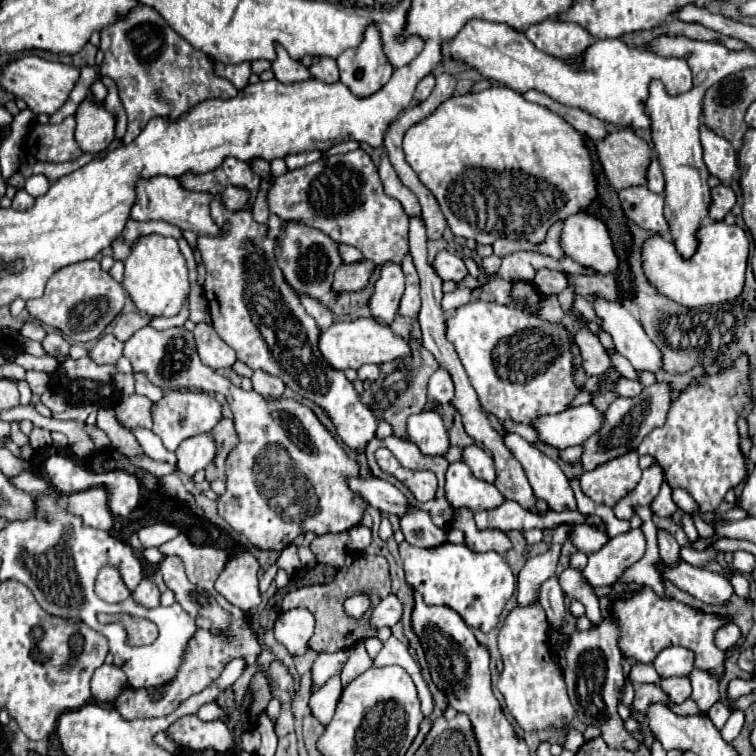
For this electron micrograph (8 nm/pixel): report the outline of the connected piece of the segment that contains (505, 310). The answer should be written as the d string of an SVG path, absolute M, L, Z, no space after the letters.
M473 299L467 305L457 307L457 313L447 321L447 339L455 345L457 355L467 371L467 377L473 389L477 391L481 407L487 413L493 413L497 419L505 417L515 423L531 425L537 417L553 415L569 409L571 401L581 393L581 387L575 385L573 379L575 375L575 363L571 351L573 337L567 339L567 329L557 323L543 321L517 307Z

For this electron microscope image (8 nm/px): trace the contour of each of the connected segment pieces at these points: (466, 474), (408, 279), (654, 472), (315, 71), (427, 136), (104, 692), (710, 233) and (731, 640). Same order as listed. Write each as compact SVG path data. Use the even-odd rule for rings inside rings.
M465 461L449 465L445 477L445 495L451 507L455 509L467 507L471 511L495 509L505 499L495 485L475 479L475 475L471 475L471 469L467 467Z
M407 255L407 259L403 259L401 267L403 267L403 273L405 273L405 293L401 297L399 313L415 317L419 313L419 307L421 307L421 299L419 299L419 275L417 275L415 265L413 265L409 255Z
M653 463L651 467L647 467L643 471L643 477L639 481L639 485L635 487L635 491L631 495L627 495L627 499L621 499L617 505L615 505L615 515L619 519L631 519L633 517L633 511L627 511L631 507L635 507L635 503L639 505L651 505L651 501L657 497L661 485L663 485L663 479L665 479L665 469L659 465L659 463Z
M321 57L317 59L311 67L309 67L309 73L325 83L335 83L339 81L339 69L337 69L337 63L335 59L331 57Z
M493 85L485 91L479 93L465 93L465 95L453 95L447 101L443 101L431 115L423 117L421 121L413 123L403 137L403 153L405 153L405 161L411 165L411 169L417 173L417 177L421 179L421 183L435 195L447 225L451 227L453 235L459 237L471 237L477 243L493 243L499 237L507 237L507 239L529 239L533 243L541 243L545 239L545 233L549 229L549 225L557 219L565 219L573 213L577 213L581 207L587 207L593 197L595 197L595 181L593 181L593 171L591 171L591 155L583 143L583 135L579 131L575 131L565 119L561 119L559 115L555 115L553 111L549 111L547 107L541 107L537 103L529 103L525 101L517 91L509 89L509 87L499 87Z
M101 665L91 679L91 693L99 703L113 703L127 687L127 675L115 665Z
M709 223L695 231L697 251L693 257L685 259L671 239L663 235L647 237L641 249L643 273L647 281L665 297L673 299L683 307L703 307L711 303L733 301L743 291L745 267L749 255L747 233L739 225L727 223Z
M729 623L727 627L719 629L719 635L715 635L715 643L719 643L719 649L729 649L737 643L737 639L741 637L741 629L735 623Z

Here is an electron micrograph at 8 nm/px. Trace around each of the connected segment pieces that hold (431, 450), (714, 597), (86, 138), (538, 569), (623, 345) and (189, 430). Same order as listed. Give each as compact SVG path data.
M421 411L419 415L411 415L411 419L407 419L407 433L425 455L443 457L449 451L449 433L437 411Z
M659 561L657 569L665 581L671 581L675 587L691 593L705 603L721 605L733 593L731 583L721 573L693 567L685 561L679 561L677 565L667 565L665 561Z
M85 99L77 107L75 119L75 141L81 151L103 151L115 139L115 117L103 105L95 105Z
M559 525L553 535L553 547L545 555L529 559L525 563L523 571L517 577L519 579L519 587L517 587L519 605L531 603L531 599L537 599L539 597L539 583L543 583L545 579L555 575L561 541L565 541L567 533L569 533L569 525Z
M593 295L593 309L601 319L603 331L611 335L615 349L627 357L635 369L657 371L661 367L661 351L621 303Z
M173 389L167 395L163 395L161 401L157 401L157 427L153 427L153 431L161 437L163 445L169 451L175 451L183 439L211 431L221 421L221 417L221 403L213 395L205 391Z

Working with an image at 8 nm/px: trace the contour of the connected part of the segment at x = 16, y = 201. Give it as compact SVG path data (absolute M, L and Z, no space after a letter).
M17 191L15 193L15 197L13 197L13 207L15 209L27 209L27 207L31 207L31 203L35 203L35 199L27 193L27 191Z

